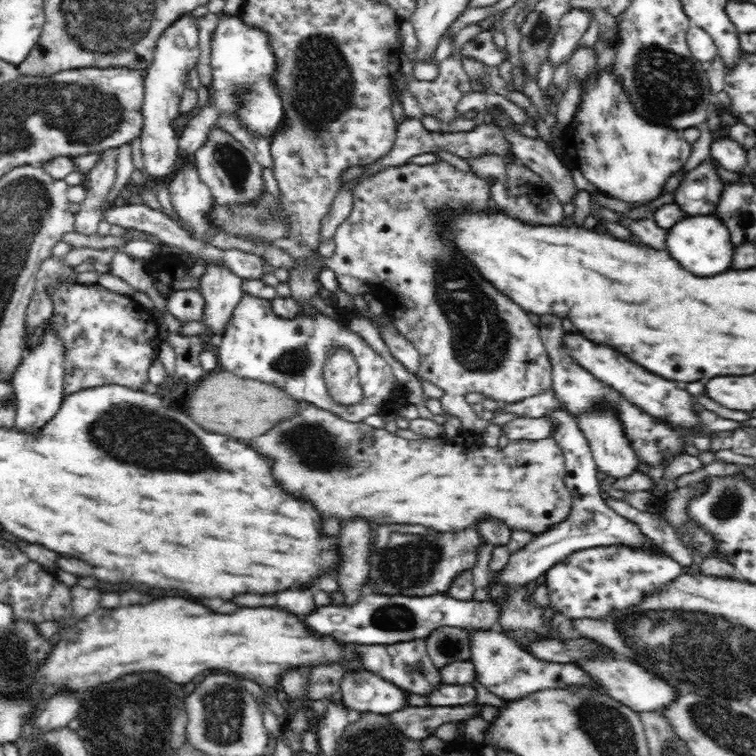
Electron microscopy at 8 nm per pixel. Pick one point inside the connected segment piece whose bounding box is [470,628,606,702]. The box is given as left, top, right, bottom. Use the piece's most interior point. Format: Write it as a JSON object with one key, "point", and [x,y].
{"point":[509,672]}

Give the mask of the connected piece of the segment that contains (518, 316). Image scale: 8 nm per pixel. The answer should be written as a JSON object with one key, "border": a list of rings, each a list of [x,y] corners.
{"border":[[[446,162],[436,164],[436,166],[417,166],[416,164],[408,163],[404,166],[388,167],[387,170],[370,175],[370,177],[361,175],[350,183],[340,186],[340,188],[351,189],[354,204],[350,216],[338,226],[336,236],[333,236],[334,240],[336,240],[336,246],[338,246],[336,254],[332,258],[326,257],[324,264],[336,273],[343,292],[351,295],[364,295],[370,288],[380,288],[384,294],[388,294],[392,298],[394,304],[400,304],[404,310],[414,312],[418,316],[416,326],[395,326],[395,328],[416,347],[418,355],[420,355],[420,364],[418,364],[418,370],[415,372],[416,376],[422,382],[430,382],[444,390],[445,394],[441,399],[443,412],[457,416],[461,420],[464,429],[482,433],[489,422],[478,418],[471,405],[464,401],[464,394],[478,392],[478,394],[490,396],[493,400],[500,400],[500,402],[517,403],[531,396],[542,394],[545,390],[552,388],[551,358],[541,339],[539,328],[530,321],[528,314],[518,304],[510,302],[510,298],[506,298],[504,294],[498,294],[498,290],[494,290],[494,286],[490,282],[486,282],[482,278],[482,274],[478,274],[478,270],[474,270],[474,266],[470,266],[470,262],[466,262],[466,258],[462,258],[462,254],[450,254],[450,246],[446,246],[446,242],[442,242],[442,238],[438,238],[438,226],[434,226],[434,218],[430,218],[430,214],[434,214],[434,210],[442,210],[442,206],[474,206],[474,210],[490,210],[490,206],[493,205],[491,202],[491,181],[484,181],[483,178],[477,175],[472,176],[472,173],[456,170],[454,166],[450,166]]]}

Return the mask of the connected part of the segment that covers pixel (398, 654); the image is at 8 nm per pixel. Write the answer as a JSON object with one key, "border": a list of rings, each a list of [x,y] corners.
{"border":[[[418,639],[409,642],[400,642],[392,645],[370,644],[354,645],[352,649],[358,653],[365,670],[373,672],[380,678],[403,688],[408,693],[419,693],[420,696],[429,697],[432,692],[439,689],[444,682],[439,670],[434,667],[428,656],[426,640]]]}

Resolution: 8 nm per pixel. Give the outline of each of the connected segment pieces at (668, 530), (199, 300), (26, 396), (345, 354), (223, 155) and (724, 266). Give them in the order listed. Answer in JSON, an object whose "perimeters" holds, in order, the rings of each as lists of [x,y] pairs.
{"perimeters":[[[[609,497],[605,502],[616,514],[638,525],[644,536],[652,540],[658,549],[672,557],[680,566],[688,569],[693,565],[692,553],[684,547],[675,533],[675,528],[661,514],[639,511],[623,499]]],[[[201,290],[174,291],[167,298],[167,312],[181,322],[184,320],[201,320],[206,301]]],[[[48,331],[43,336],[43,341],[30,352],[24,353],[20,364],[12,378],[13,393],[16,398],[16,424],[18,430],[38,430],[38,426],[44,426],[50,422],[62,404],[64,380],[64,351],[62,341],[56,333]]],[[[334,348],[325,358],[322,374],[336,402],[357,407],[357,403],[363,399],[362,379],[352,353],[344,348]]],[[[214,126],[207,138],[207,143],[194,156],[198,177],[206,183],[213,201],[223,207],[243,207],[254,203],[263,194],[263,169],[254,161],[254,156],[244,148],[231,134]]],[[[713,214],[688,216],[675,223],[668,229],[666,246],[672,258],[676,258],[692,274],[722,274],[722,270],[730,270],[732,254],[735,253],[730,240],[730,230],[726,230],[726,225]]]]}

